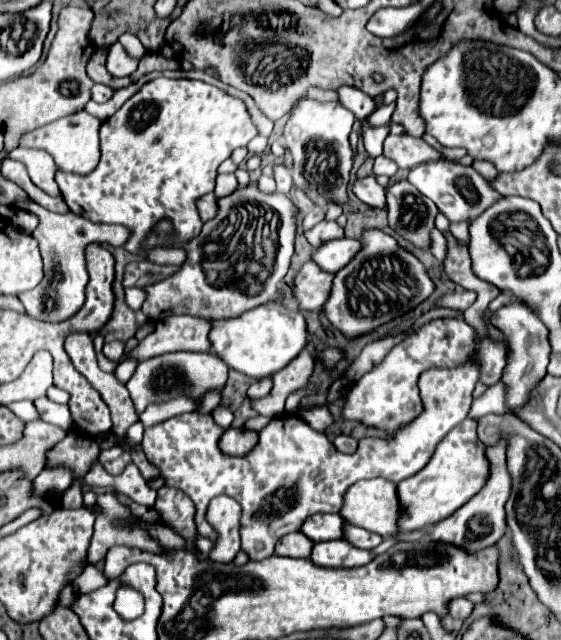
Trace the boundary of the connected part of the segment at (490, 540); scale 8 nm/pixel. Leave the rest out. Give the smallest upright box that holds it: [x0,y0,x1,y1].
[429,438,511,552]

